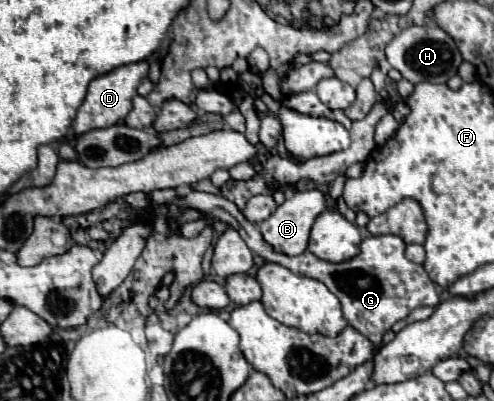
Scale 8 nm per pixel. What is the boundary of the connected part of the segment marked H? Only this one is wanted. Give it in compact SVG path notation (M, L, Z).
M412 25L404 29L400 35L396 35L388 45L386 45L386 59L388 63L402 73L404 79L410 83L446 83L452 75L456 75L458 65L462 63L462 55L452 41L448 33L444 33L440 27L428 27L428 25Z

